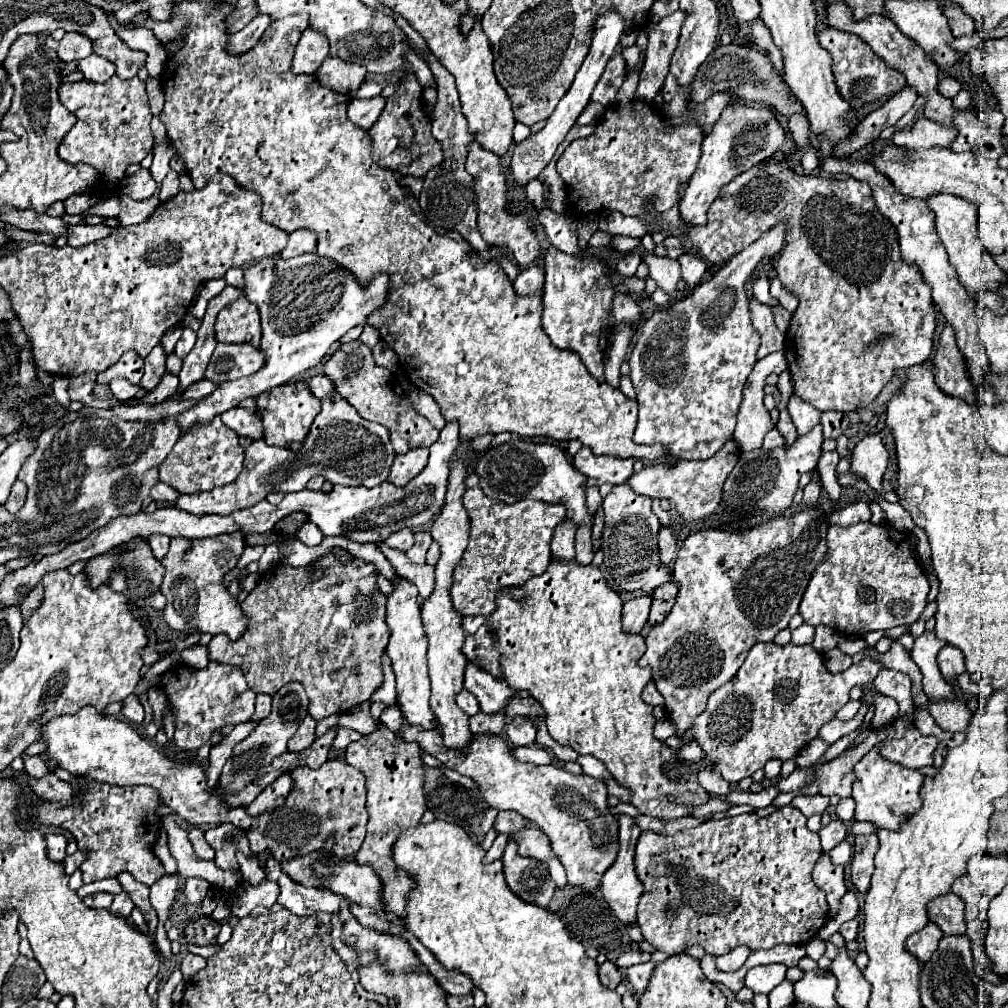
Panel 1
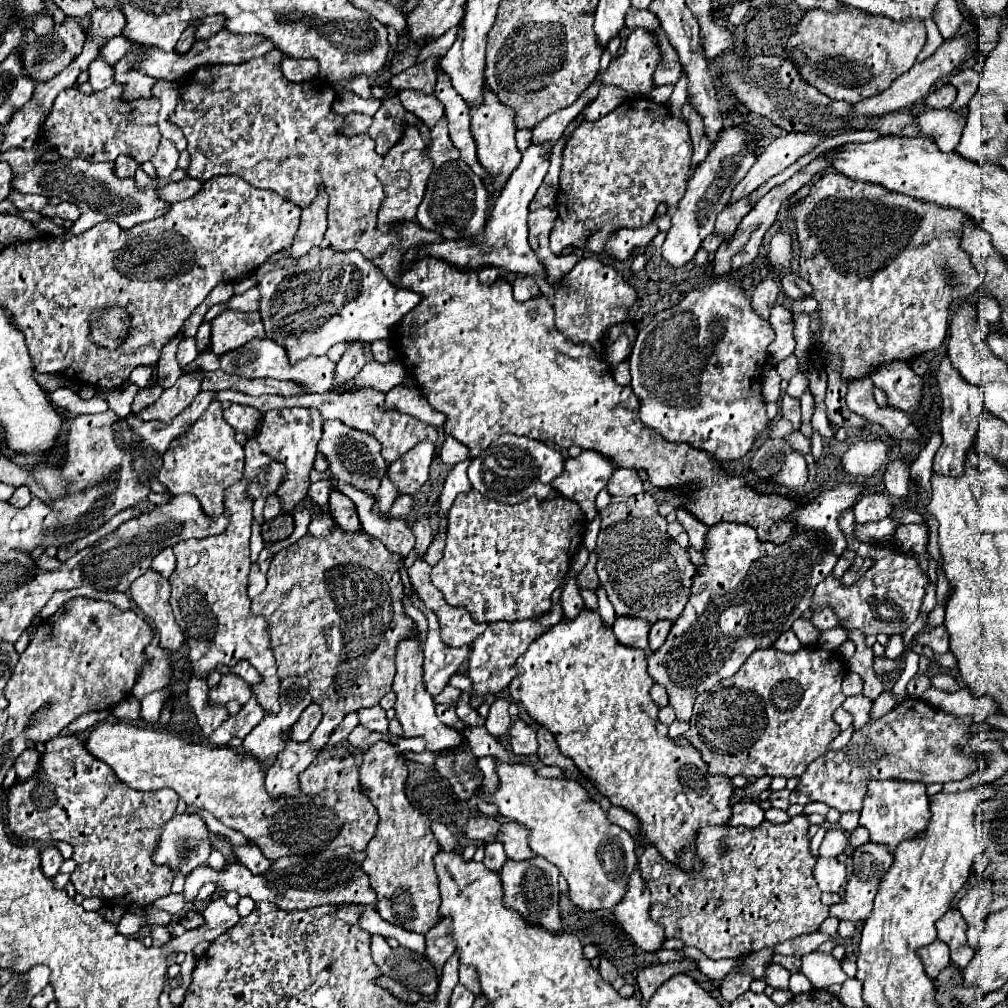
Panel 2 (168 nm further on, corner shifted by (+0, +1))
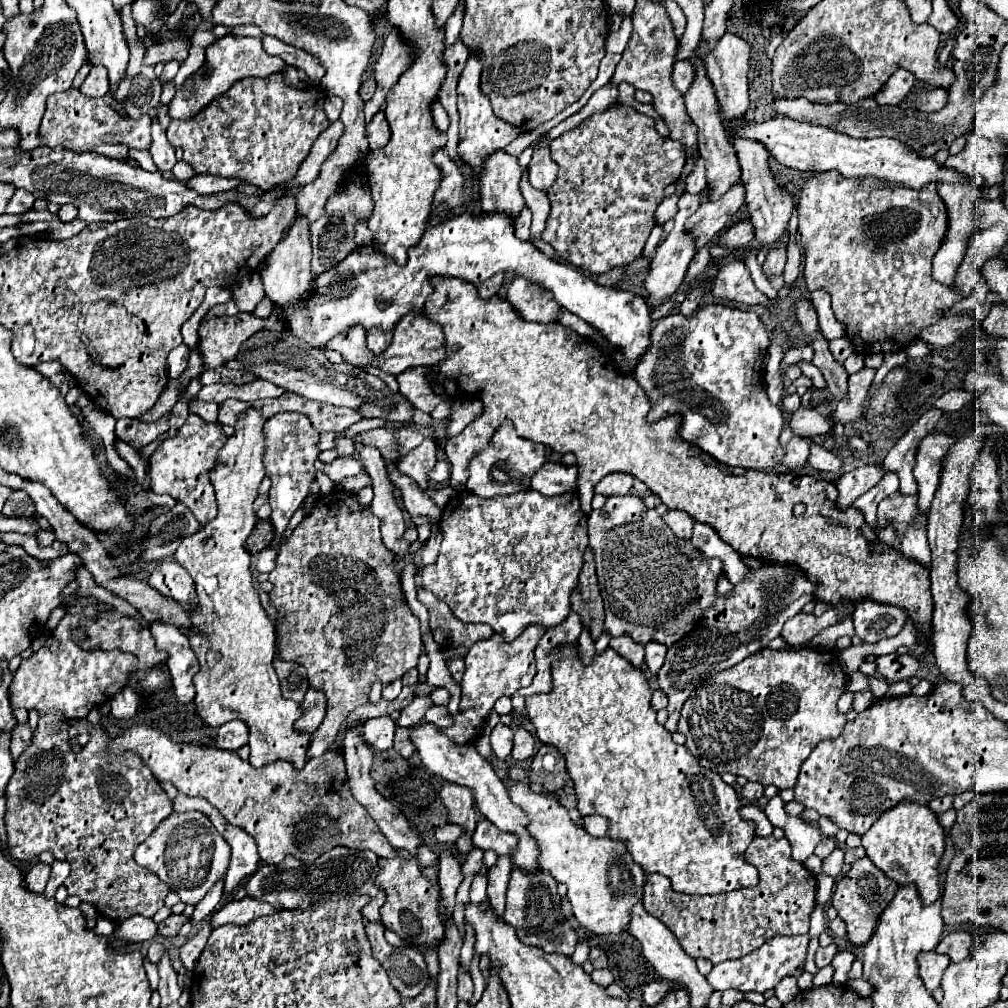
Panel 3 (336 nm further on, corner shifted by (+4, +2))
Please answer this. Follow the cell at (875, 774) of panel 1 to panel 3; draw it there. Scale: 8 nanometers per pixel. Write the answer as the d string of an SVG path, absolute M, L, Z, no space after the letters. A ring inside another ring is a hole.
M913 800L899 802L893 810L883 812L861 840L871 862L897 884L915 884L925 904L933 904L941 896L937 868L945 850L945 830L927 804Z

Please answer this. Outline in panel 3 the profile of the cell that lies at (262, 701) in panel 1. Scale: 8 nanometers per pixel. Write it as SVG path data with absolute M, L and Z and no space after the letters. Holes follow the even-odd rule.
M231 720L223 726L217 728L219 734L217 734L217 748L223 748L223 750L237 750L241 746L247 744L247 738L249 738L249 728L243 720Z

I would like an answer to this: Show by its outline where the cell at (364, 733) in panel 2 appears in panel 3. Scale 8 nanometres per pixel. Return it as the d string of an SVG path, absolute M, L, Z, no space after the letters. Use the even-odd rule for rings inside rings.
M389 716L373 718L373 720L361 724L363 740L375 750L391 750L393 734L395 734L395 722Z

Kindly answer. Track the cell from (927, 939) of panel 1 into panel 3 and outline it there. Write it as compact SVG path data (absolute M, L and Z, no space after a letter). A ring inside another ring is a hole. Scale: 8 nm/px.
M935 950L919 954L919 976L925 982L927 990L935 990L939 986L941 976L943 976L945 968L949 966L949 962L951 960L947 954L939 954Z

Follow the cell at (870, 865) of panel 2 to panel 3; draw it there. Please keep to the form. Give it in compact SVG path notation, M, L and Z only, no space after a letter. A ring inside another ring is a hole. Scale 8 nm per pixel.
M865 856L861 860L857 860L851 870L847 872L845 878L841 878L835 886L835 894L831 896L831 906L839 912L839 916L845 920L847 924L847 938L861 946L869 940L873 926L877 922L877 914L881 914L881 910L891 902L893 894L897 890L897 884L887 878L885 872L877 870L877 866Z

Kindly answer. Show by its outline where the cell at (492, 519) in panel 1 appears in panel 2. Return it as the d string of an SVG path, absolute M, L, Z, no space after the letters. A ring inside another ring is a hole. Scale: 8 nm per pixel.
M479 491L461 493L447 515L447 543L441 561L431 571L431 581L443 593L451 607L463 607L475 623L493 621L523 621L535 615L545 615L551 609L551 595L567 575L573 555L579 551L585 535L587 519L571 499L561 495L553 499L527 499L517 505L503 505L487 499Z

